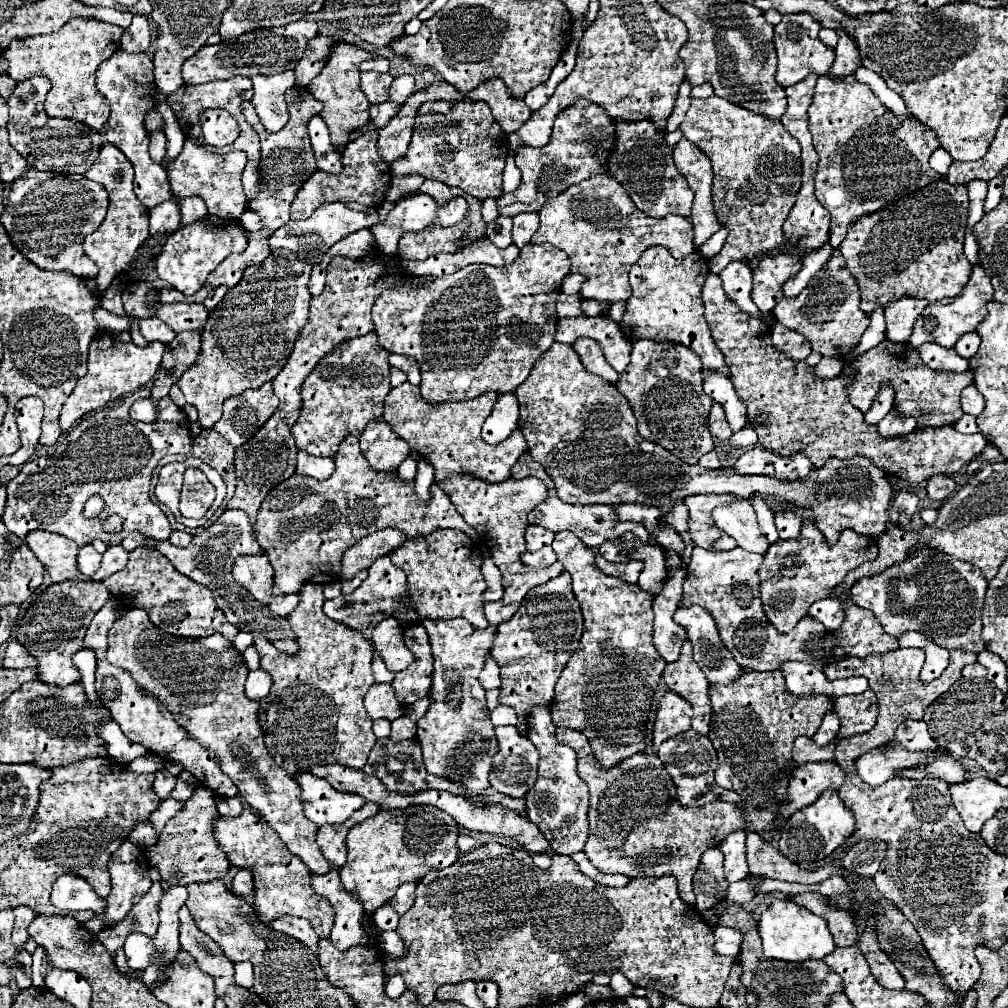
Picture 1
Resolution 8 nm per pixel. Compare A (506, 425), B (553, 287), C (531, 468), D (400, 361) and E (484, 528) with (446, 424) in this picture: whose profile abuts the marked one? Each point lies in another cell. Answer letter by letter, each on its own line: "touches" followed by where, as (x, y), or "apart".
A: touches (483, 423)
B: touches (454, 399)
C: touches (516, 460)
D: touches (413, 384)
E: touches (475, 476)

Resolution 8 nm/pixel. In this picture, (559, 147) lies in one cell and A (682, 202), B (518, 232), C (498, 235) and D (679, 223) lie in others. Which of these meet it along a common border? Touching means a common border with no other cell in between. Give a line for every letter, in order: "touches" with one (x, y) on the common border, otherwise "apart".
A: touches (613, 147)
B: touches (525, 212)
C: touches (505, 215)
D: touches (570, 186)

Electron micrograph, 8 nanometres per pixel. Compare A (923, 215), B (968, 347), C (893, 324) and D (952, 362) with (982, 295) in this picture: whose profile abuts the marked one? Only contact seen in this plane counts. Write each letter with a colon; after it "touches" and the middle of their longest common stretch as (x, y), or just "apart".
A: touches (959, 291)
B: touches (961, 335)
C: touches (915, 321)
D: touches (937, 344)

